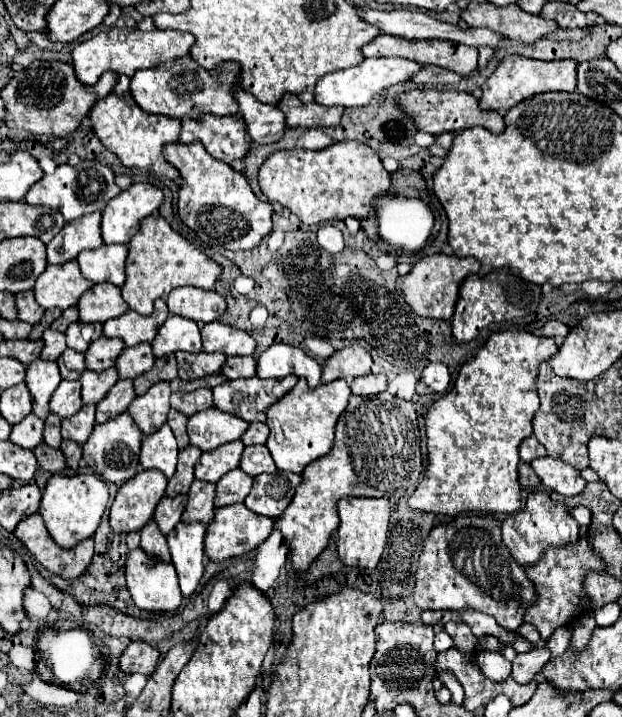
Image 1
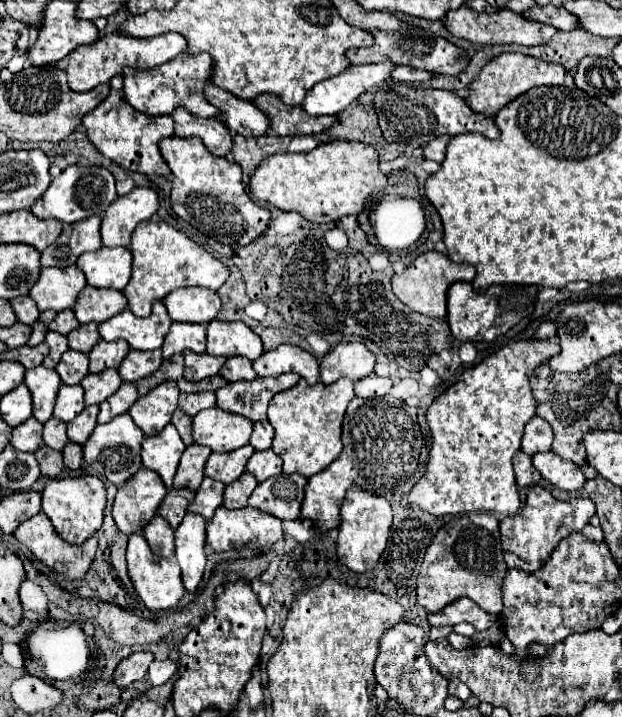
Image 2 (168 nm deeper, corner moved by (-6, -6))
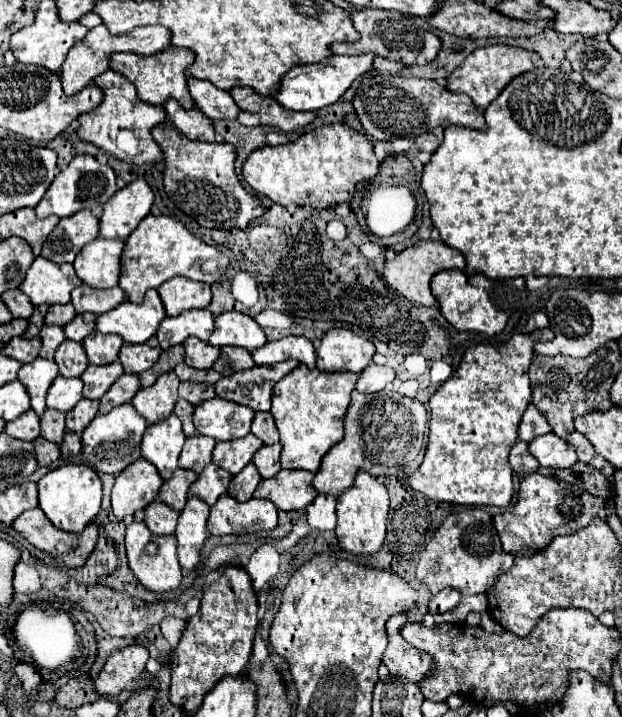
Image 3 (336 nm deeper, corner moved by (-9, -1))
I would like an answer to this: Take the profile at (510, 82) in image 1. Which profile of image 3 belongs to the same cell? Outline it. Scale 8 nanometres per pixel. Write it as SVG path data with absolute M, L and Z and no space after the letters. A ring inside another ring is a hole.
M484 46L484 48L476 48L472 54L466 56L466 60L446 78L446 88L450 92L462 92L468 94L474 102L474 106L478 110L484 110L500 92L502 88L518 74L524 74L528 70L534 70L534 64L530 62L530 58L534 56L534 52L522 50L522 48L514 48L514 46Z

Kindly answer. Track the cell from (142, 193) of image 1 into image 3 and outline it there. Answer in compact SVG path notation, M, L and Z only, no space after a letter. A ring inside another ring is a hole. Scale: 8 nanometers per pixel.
M134 180L118 190L104 206L100 218L100 236L126 240L140 220L150 212L154 194L144 180Z

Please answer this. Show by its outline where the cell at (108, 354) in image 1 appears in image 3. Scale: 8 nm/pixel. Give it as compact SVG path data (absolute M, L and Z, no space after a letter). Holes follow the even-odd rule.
M94 330L84 342L84 350L86 350L86 356L92 364L110 364L114 360L118 360L118 352L122 348L124 340L116 334L102 334L98 330Z

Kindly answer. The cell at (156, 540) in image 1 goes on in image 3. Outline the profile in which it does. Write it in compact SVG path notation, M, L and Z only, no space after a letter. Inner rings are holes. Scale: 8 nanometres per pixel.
M154 500L146 510L144 510L144 522L154 534L174 534L176 530L176 520L180 512L170 510L164 502Z

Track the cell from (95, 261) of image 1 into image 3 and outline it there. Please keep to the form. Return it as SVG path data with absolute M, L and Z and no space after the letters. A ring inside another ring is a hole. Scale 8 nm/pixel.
M96 238L86 244L74 260L74 270L78 278L90 288L112 288L118 286L120 258L124 242Z

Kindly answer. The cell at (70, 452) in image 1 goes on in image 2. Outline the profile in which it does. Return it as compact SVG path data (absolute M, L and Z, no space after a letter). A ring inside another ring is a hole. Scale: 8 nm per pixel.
M69 441L67 447L63 449L63 459L65 459L65 467L79 469L83 465L83 447L79 443Z

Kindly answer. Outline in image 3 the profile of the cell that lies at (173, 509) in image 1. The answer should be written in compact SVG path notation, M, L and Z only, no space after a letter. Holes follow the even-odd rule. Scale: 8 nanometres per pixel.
M178 468L170 480L162 484L162 490L158 492L158 498L168 504L174 510L182 510L186 500L188 500L188 488L196 480L196 474L192 470L182 470Z

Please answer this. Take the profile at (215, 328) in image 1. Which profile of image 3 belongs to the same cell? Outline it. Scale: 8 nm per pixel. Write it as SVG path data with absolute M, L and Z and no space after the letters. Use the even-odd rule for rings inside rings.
M224 312L216 318L214 334L208 344L212 346L242 346L246 350L254 350L266 344L264 330L258 326L254 318L242 312Z

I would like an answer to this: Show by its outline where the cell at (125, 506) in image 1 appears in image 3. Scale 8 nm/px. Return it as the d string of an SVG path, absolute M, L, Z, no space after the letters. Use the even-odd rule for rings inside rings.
M140 458L116 476L112 486L112 512L120 520L134 516L138 510L144 510L150 502L156 500L162 482L164 480L160 478L156 466Z

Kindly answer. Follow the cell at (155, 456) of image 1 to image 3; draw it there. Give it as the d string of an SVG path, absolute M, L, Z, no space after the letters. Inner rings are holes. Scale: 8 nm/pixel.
M170 414L164 422L146 428L142 436L142 456L150 460L166 480L178 468L178 456L184 440L186 436L182 432L180 418L176 414Z

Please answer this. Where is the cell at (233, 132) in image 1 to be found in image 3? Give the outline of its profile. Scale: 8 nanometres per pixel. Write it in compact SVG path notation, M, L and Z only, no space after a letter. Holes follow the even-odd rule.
M174 98L166 100L164 104L166 110L166 118L190 140L204 140L204 142L214 142L216 140L216 132L212 126L212 120L206 118L198 108L192 110L184 110L178 102L174 102Z

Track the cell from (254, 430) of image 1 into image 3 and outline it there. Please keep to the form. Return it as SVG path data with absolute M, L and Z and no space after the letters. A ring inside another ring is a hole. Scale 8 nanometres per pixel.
M256 412L252 422L252 432L264 440L264 444L276 444L278 442L278 430L274 424L274 418L270 412Z

